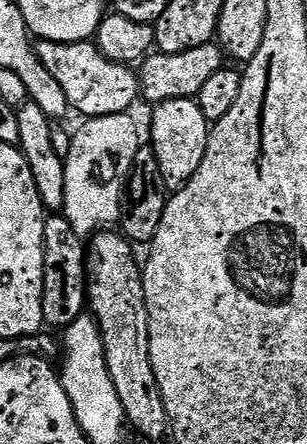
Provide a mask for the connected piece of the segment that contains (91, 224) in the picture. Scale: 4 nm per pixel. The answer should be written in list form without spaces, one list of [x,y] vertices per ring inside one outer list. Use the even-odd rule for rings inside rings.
[[[126,112],[123,114],[112,114],[111,116],[99,116],[98,118],[91,118],[82,121],[82,126],[78,128],[77,135],[73,138],[73,143],[69,146],[69,154],[64,155],[65,159],[65,204],[63,207],[63,216],[75,228],[75,232],[79,232],[83,236],[92,236],[102,228],[112,227],[114,224],[120,223],[123,218],[123,203],[127,198],[127,187],[129,184],[129,175],[133,172],[133,165],[135,164],[135,156],[143,149],[143,142],[141,142],[141,130],[137,127],[137,122],[133,119],[132,113]]]

